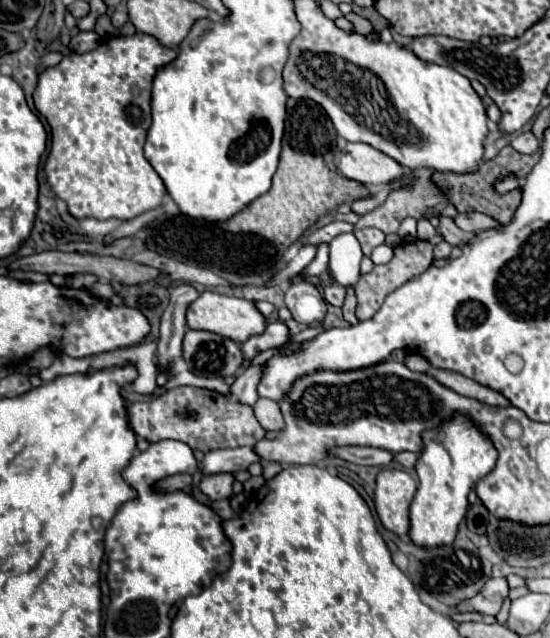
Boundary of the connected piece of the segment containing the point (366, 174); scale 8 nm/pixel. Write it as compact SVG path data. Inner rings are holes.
M346 144L340 156L338 170L362 184L388 184L404 174L404 166L372 148L370 144Z

